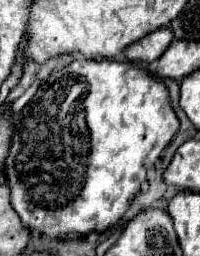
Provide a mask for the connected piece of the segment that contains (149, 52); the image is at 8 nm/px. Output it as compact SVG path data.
M162 27L150 35L146 35L138 45L130 45L124 51L124 59L136 63L136 61L156 61L162 57L170 41L174 39L174 33L168 27Z

